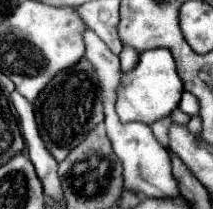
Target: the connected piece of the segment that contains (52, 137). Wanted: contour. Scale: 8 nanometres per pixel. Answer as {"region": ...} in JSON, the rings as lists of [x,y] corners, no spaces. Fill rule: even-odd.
{"region":[[[82,57],[74,67],[60,71],[34,101],[34,113],[40,137],[50,149],[50,153],[58,161],[66,159],[66,155],[76,145],[80,145],[98,123],[104,121],[102,89],[98,87],[98,77],[94,75],[94,67],[90,67],[90,61]]]}

